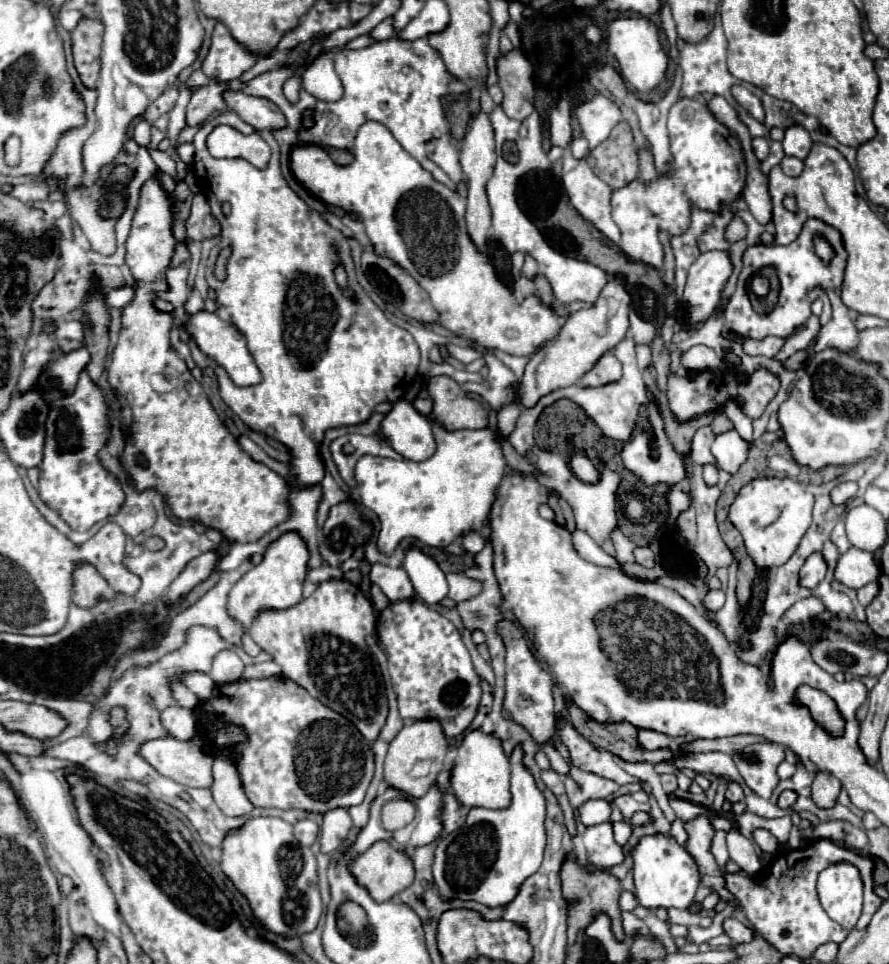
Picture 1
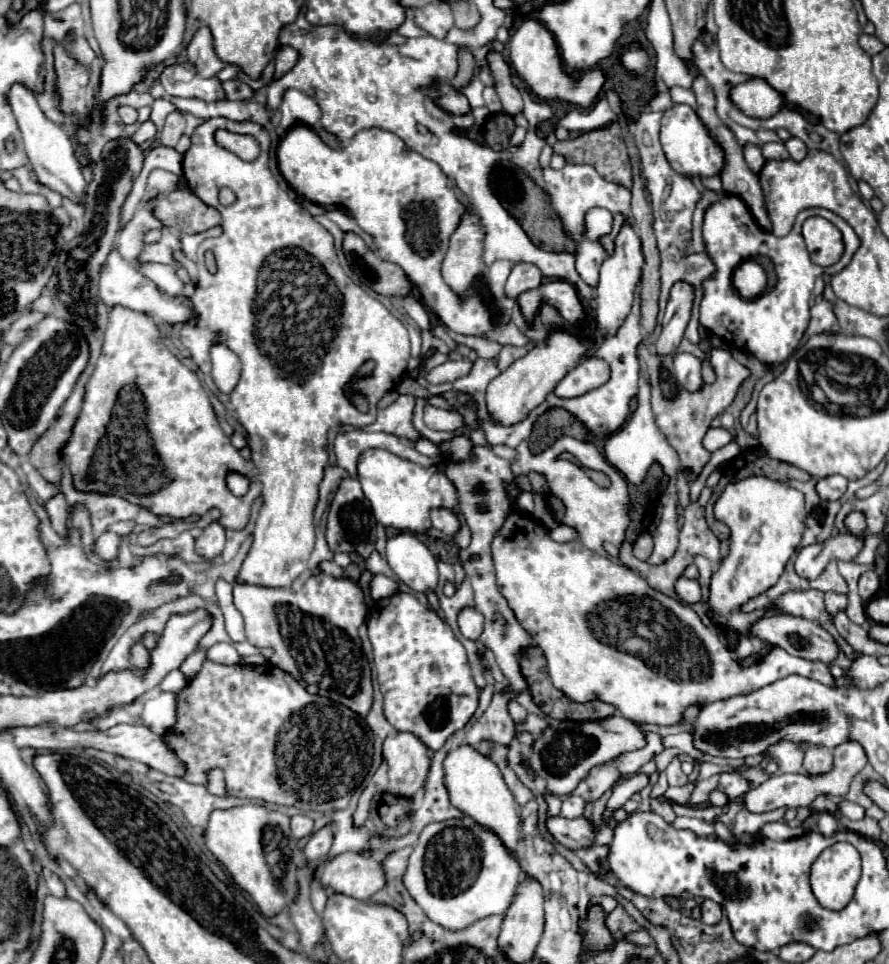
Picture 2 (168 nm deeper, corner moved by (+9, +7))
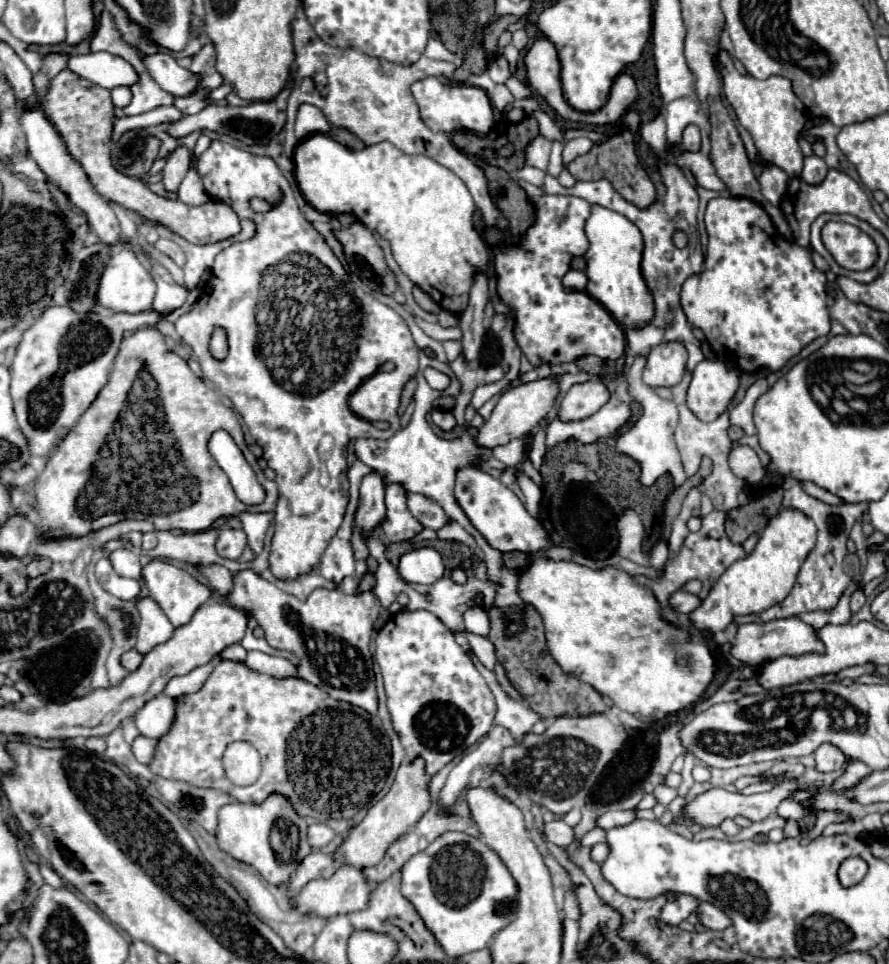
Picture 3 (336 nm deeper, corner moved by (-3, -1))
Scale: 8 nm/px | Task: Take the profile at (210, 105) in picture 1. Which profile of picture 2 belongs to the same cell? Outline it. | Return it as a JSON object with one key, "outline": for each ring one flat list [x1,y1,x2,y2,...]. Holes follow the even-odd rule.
{"outline":[[174,111,166,117,166,125,160,133,160,143,162,145,168,145,168,147,176,147,178,139,182,137,184,133,184,127,186,127,186,119,184,119,184,113,180,111]]}

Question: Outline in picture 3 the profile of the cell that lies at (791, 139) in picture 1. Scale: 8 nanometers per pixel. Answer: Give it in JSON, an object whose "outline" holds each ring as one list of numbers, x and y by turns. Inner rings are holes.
{"outline":[[814,155,814,157,804,159,804,169,802,169,800,179,806,181,808,185,820,185,824,181,826,173,828,173,828,165,824,163,824,159]]}

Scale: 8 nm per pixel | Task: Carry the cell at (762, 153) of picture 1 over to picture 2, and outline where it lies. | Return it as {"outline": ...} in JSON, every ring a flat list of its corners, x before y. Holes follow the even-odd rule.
{"outline":[[746,143,744,145,744,157,746,157,746,163,748,163,748,167,752,169,752,171,760,171,760,165,764,165,764,157,762,157,762,153,760,153,760,147,758,145,754,145,754,143]]}

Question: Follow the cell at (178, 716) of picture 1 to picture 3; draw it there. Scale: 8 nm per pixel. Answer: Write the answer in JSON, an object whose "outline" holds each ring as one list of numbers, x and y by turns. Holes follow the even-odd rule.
{"outline":[[158,695,146,701,146,705,136,711,134,723,144,737,160,739,168,731,168,725,172,725,174,715,176,715,176,701,172,697]]}

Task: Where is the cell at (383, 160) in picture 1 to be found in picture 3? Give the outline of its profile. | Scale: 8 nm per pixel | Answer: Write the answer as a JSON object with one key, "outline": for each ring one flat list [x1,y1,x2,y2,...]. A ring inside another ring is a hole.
{"outline":[[320,133,318,135,312,135,312,137,304,139,304,141,300,141,300,145,298,145,296,153,294,153,294,165,296,165,296,171,294,173,296,173,298,187,300,187,300,191,304,195,304,199,314,209,318,209,322,213,352,213,352,215,356,215,358,221,364,223,370,231,376,231,380,237,384,237,384,239,390,241,394,259,400,265,402,273,406,273,422,291,430,293,440,307,444,307,448,311,454,311,454,313,462,313,466,309,473,275,478,271,486,272,488,269,489,249,481,234,472,225,472,215,474,215,476,205,474,205,474,199,468,193,466,185,460,181,460,177,456,177,450,169,442,167,440,163,432,161,430,157,424,157,424,155,406,155,400,149,396,149,392,143,386,143,386,141,384,143,378,143,378,145,372,145,372,147,364,147,360,151,354,151,354,149,348,149,348,147,340,145,338,141,334,141,334,139,326,137,326,135,320,135]]}

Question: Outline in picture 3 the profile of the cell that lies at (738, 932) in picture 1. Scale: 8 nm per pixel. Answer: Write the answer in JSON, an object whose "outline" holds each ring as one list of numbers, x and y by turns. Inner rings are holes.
{"outline":[[702,901,698,905,698,919,706,929,714,929,714,931,726,929,728,925,732,925,730,917,724,911,720,911,718,907,714,907,712,903,706,903,706,901]]}

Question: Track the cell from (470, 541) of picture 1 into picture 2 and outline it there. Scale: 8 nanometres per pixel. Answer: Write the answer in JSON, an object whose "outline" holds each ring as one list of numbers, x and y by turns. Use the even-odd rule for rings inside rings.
{"outline":[[434,509,432,511,432,525,450,537,454,537,460,531,460,521,458,521,456,513,452,513,448,509]]}

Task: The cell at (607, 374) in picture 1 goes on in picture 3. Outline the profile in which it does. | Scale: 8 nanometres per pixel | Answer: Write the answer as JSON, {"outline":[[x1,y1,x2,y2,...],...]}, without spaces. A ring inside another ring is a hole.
{"outline":[[586,381,574,385,562,399,558,417,560,421,580,421,594,415,606,401,610,393,606,385,598,381]]}

